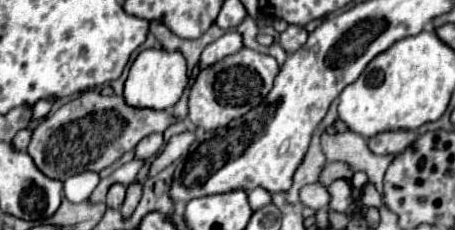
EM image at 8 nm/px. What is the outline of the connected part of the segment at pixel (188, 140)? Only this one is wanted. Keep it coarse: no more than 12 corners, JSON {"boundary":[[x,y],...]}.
{"boundary":[[192,129],[170,137],[154,159],[150,175],[158,175],[186,155],[196,139]]}

